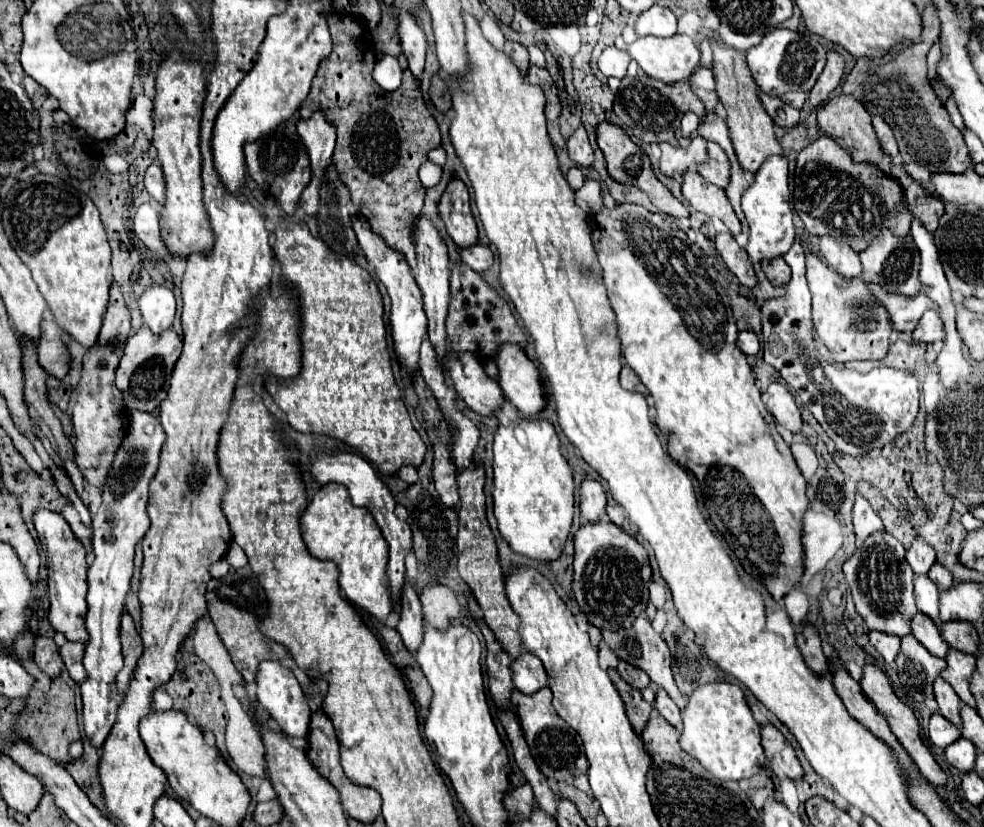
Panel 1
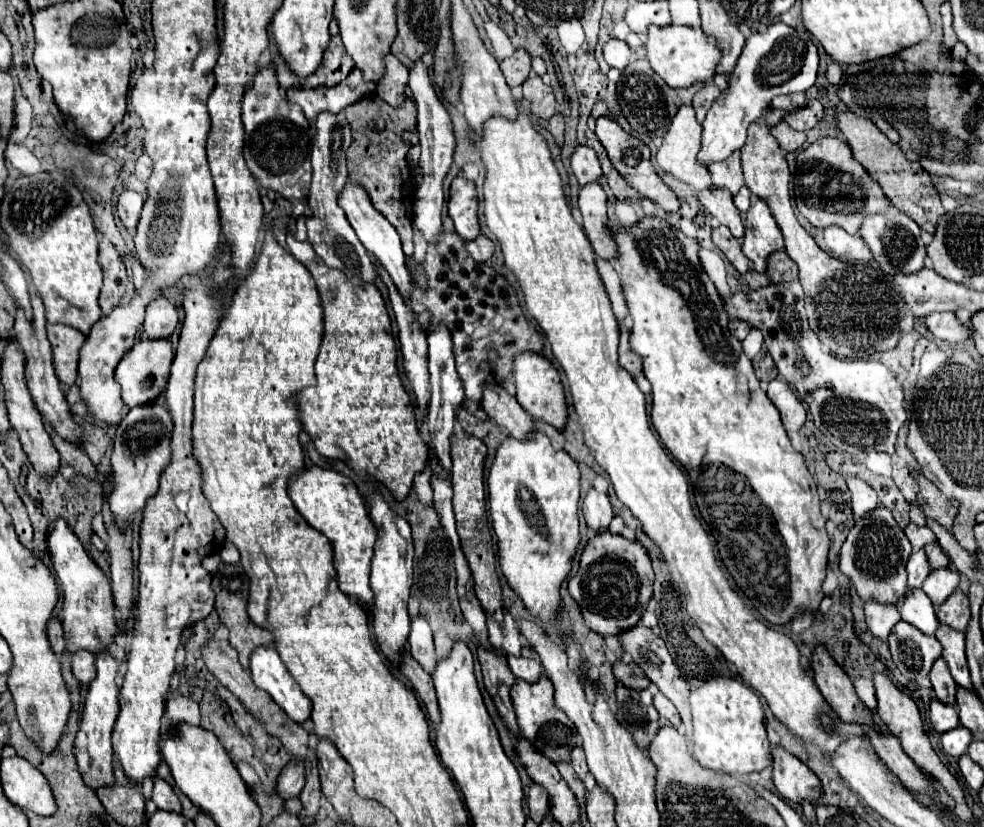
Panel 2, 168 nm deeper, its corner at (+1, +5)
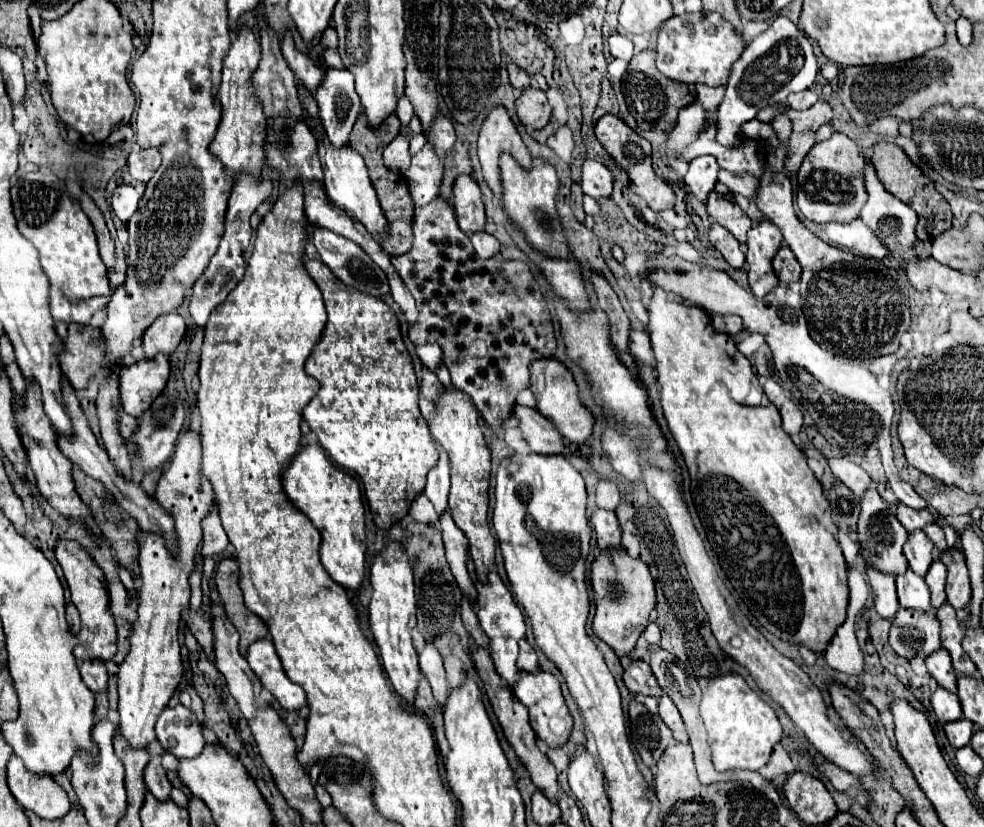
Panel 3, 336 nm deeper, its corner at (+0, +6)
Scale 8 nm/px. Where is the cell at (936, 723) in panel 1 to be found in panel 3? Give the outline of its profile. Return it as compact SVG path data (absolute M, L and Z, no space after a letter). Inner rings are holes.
M937 687L937 691L931 695L931 707L935 711L935 715L947 723L947 721L955 721L961 719L961 705L959 705L959 697L943 687Z

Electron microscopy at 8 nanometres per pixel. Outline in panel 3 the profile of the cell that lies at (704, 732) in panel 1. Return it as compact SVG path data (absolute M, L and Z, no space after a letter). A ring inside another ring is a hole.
M737 673L715 677L709 683L701 701L701 717L707 727L713 765L717 771L759 771L763 765L767 765L775 743L779 743L783 737L783 727L775 711Z

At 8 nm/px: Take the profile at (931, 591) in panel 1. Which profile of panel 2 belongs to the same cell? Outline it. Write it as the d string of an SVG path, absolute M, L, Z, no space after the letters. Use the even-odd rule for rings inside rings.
M924 550L920 552L914 552L908 560L908 588L922 588L924 580L928 578L928 574L932 572L930 566L928 566L928 560L926 560L926 554Z

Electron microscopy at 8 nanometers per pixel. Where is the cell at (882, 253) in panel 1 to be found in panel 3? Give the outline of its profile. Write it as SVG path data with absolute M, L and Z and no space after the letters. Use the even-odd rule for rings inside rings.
M867 157L865 159L865 169L863 169L863 179L865 179L865 189L867 189L867 203L863 205L861 209L861 219L867 227L873 229L875 235L879 235L879 239L883 243L887 243L887 249L891 253L905 253L905 251L911 251L913 249L913 243L915 243L915 225L917 225L917 213L907 207L905 203L901 203L897 197L893 197L891 193L887 193L887 189L883 187L883 183L879 181L877 173L875 173L875 167L871 163L871 159Z

